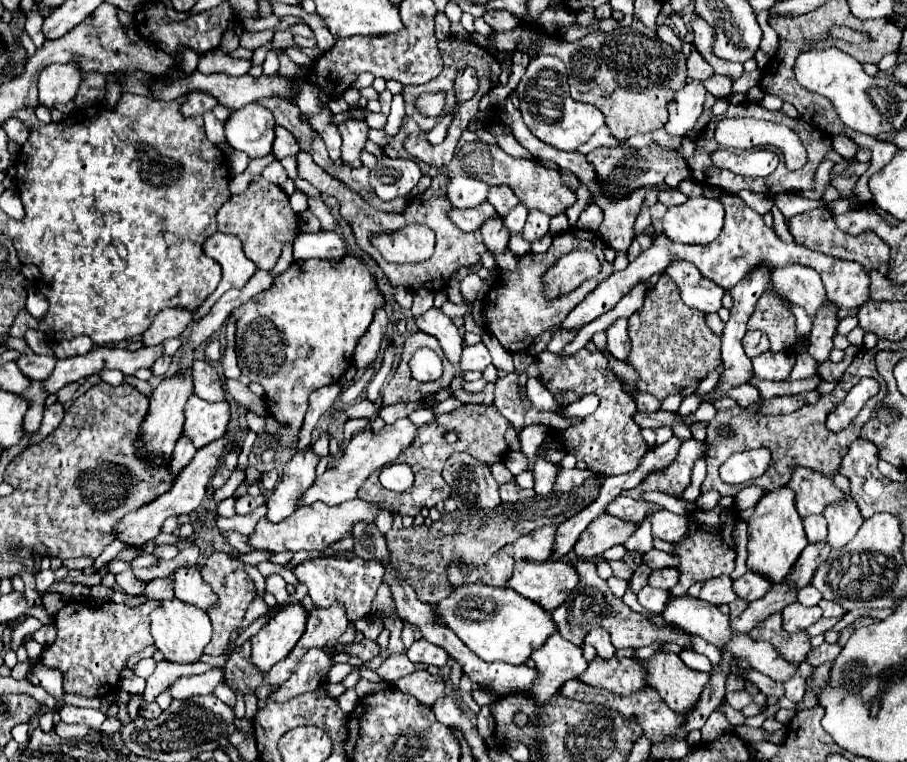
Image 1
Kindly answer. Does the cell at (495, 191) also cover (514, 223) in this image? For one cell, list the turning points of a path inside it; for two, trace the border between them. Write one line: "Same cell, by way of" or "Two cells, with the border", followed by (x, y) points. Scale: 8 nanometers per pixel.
Two cells, with the border (502, 217), (506, 216), (506, 214), (509, 214), (520, 203)

